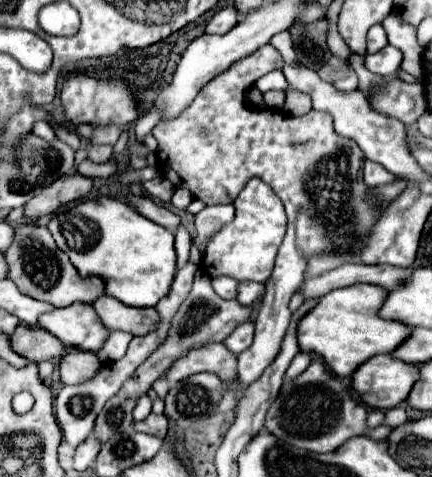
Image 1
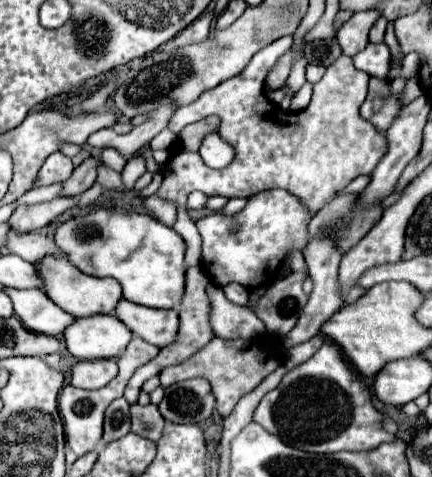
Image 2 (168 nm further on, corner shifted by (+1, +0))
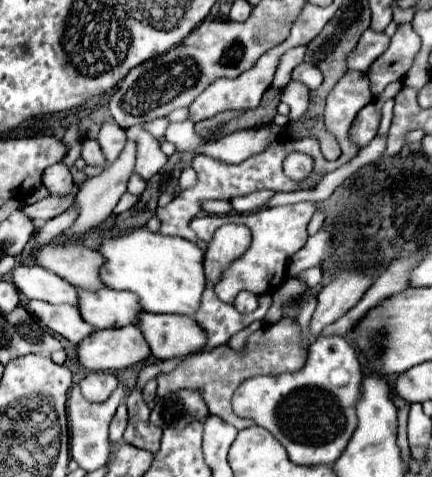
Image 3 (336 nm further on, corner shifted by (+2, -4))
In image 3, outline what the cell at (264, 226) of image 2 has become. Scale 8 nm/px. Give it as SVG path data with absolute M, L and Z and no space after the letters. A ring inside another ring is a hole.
M297 202L297 204L287 204L287 206L275 206L275 208L261 208L257 212L249 212L249 214L237 214L237 212L229 212L225 216L197 216L191 220L191 228L195 230L195 234L205 240L207 244L211 242L215 230L227 222L233 224L245 224L251 234L251 246L247 248L247 252L243 256L239 256L237 260L229 262L225 272L221 274L219 282L215 284L215 294L219 296L219 300L233 304L237 292L241 290L249 290L257 296L261 294L273 294L287 278L287 262L289 258L305 244L307 240L307 224L311 220L311 216L317 210L317 202Z

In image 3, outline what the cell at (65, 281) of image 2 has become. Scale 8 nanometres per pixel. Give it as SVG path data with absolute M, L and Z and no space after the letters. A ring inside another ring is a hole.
M79 288L75 306L81 318L99 330L135 324L137 312L141 312L133 292L113 288L99 288L97 292Z

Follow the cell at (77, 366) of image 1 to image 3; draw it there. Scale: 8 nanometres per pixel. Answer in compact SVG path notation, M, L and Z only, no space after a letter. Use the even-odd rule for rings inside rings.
M93 372L79 382L79 388L89 402L103 402L117 388L117 376L109 372Z

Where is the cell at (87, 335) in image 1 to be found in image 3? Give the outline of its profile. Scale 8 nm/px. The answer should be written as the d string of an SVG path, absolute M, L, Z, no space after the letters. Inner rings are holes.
M137 326L97 330L77 344L79 362L93 372L127 368L149 358L149 354L149 346Z

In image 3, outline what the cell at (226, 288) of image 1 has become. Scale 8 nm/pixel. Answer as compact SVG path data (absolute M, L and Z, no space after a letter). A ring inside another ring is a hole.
M243 290L243 292L237 294L233 306L235 306L241 314L245 314L245 312L253 312L253 310L257 308L257 296L251 294L251 292L245 292L245 290Z

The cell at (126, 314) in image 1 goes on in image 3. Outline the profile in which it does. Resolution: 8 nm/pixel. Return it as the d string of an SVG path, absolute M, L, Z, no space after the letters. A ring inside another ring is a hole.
M139 312L137 326L157 360L187 356L205 344L205 332L191 316Z

